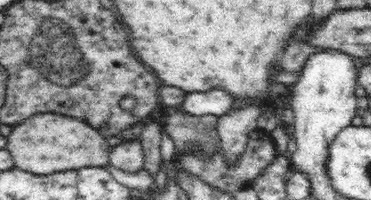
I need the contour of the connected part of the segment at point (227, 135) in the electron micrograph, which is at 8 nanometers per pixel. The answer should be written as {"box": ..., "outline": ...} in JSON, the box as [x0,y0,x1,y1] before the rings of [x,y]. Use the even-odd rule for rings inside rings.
{"box":[216,102,261,161],"outline":[[[251,102],[218,118],[216,135],[229,161],[236,161],[238,155],[245,151],[248,135],[257,129],[257,121],[261,115],[260,104]]]}

